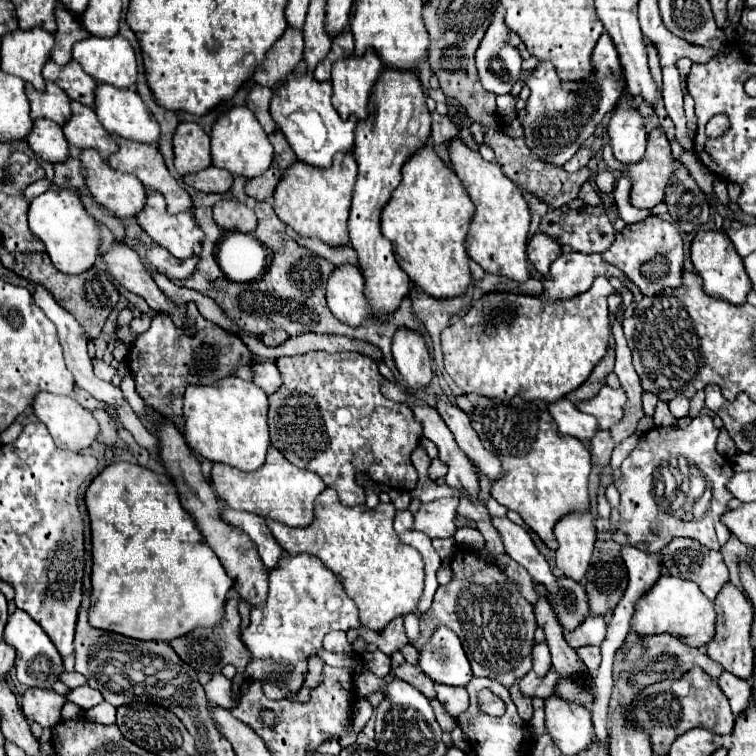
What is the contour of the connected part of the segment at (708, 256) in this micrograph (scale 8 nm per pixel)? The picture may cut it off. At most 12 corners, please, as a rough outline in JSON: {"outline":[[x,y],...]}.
{"outline":[[720,230],[690,246],[708,296],[744,304],[752,284]]}

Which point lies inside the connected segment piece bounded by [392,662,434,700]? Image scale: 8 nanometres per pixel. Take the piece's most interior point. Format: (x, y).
(413, 675)

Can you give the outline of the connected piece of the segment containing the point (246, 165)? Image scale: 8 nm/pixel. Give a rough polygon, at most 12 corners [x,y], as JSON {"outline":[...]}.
{"outline":[[246,106],[212,126],[212,164],[256,178],[272,144]]}

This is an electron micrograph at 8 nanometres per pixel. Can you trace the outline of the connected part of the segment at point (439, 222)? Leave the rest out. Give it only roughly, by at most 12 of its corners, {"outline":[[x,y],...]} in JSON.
{"outline":[[424,146],[402,168],[382,234],[436,300],[472,282],[474,204]]}

